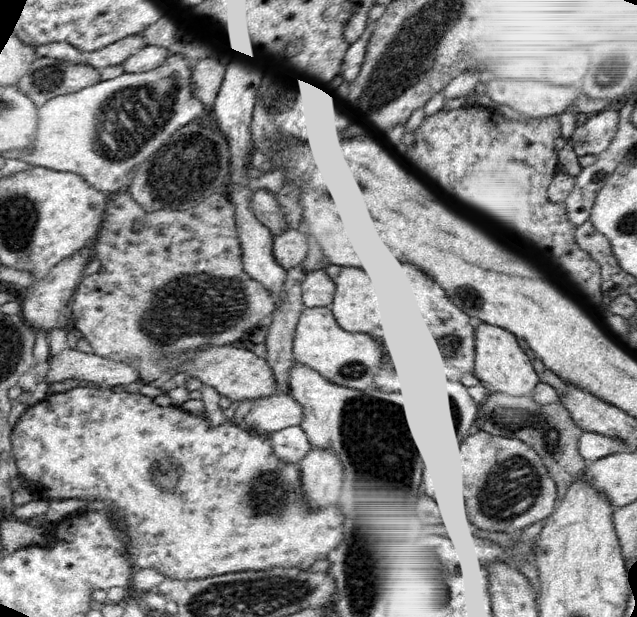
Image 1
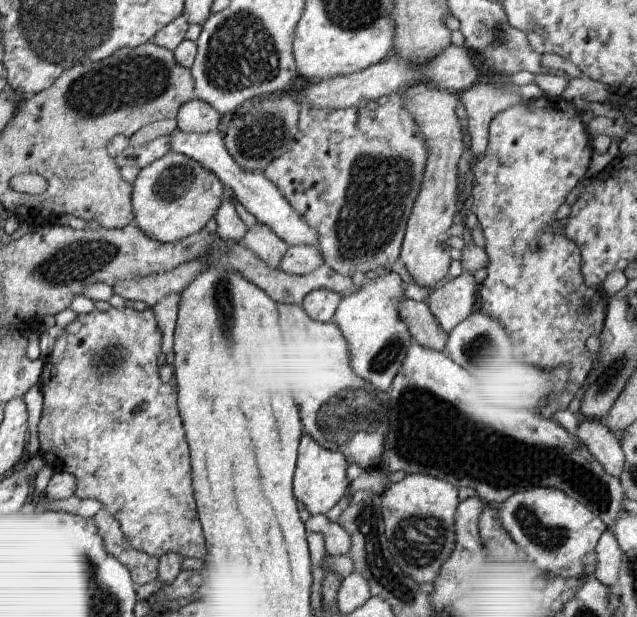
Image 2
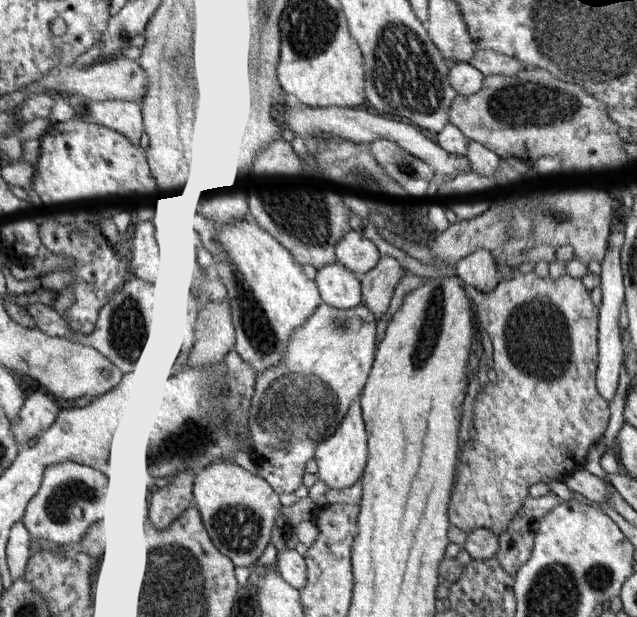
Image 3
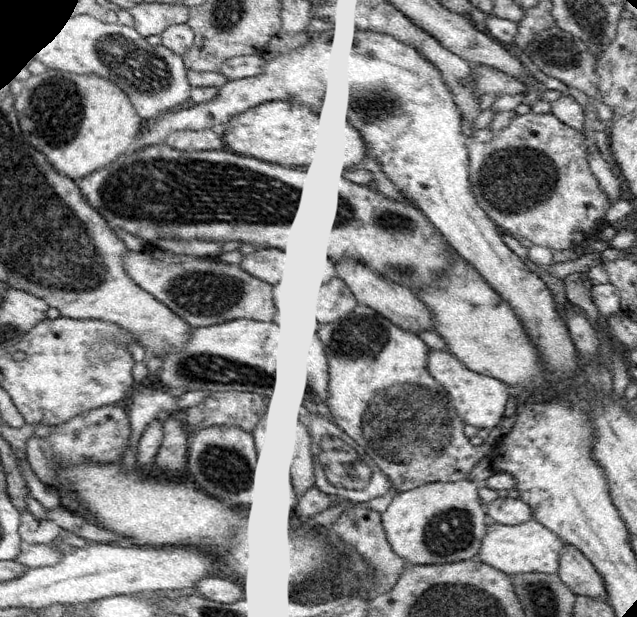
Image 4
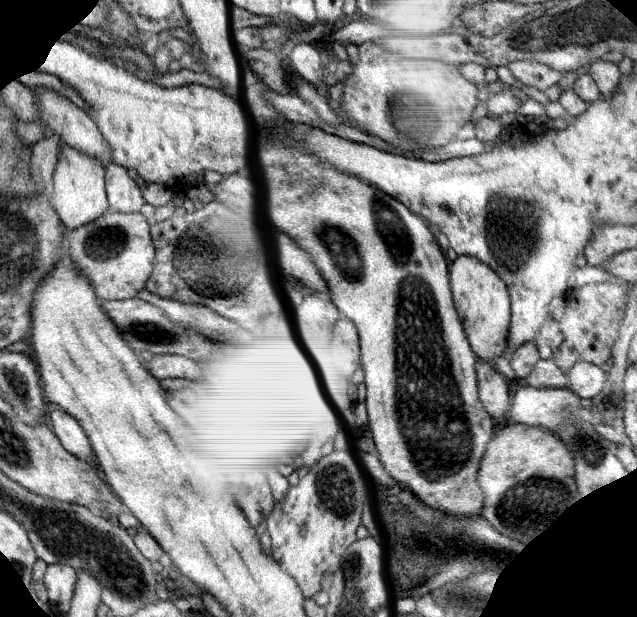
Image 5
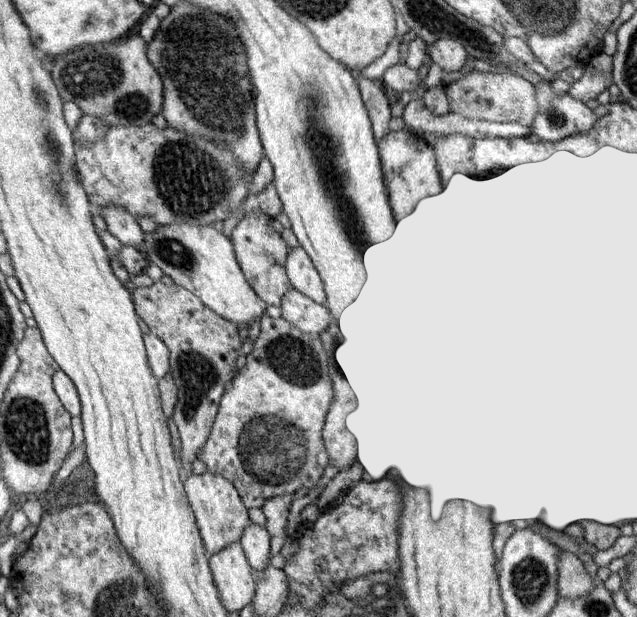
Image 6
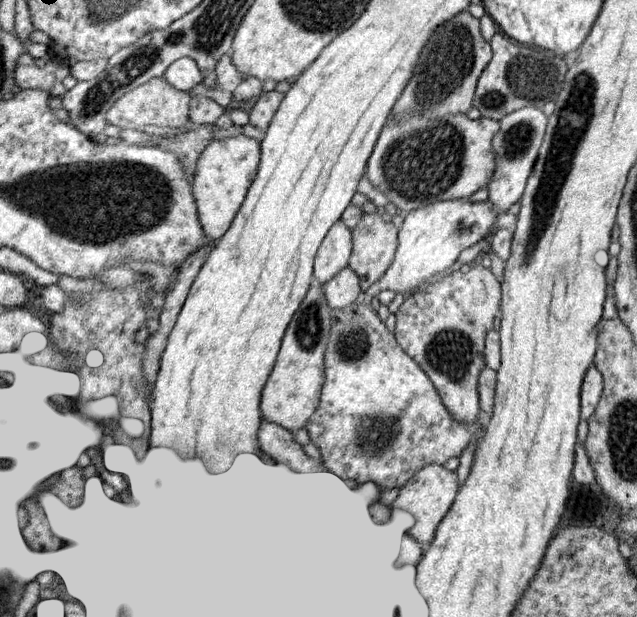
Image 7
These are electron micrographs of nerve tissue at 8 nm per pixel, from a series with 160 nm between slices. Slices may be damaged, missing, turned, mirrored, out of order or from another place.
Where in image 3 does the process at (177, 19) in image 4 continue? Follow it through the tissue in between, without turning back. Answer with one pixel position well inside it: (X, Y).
(447, 29)

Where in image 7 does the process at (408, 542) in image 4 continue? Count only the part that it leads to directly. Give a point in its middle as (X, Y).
(421, 501)

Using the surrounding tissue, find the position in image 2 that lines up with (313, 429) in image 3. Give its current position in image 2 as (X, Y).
(339, 438)

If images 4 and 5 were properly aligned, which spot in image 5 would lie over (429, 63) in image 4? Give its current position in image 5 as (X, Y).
(539, 179)

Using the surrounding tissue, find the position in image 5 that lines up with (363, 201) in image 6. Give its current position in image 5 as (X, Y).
(439, 345)

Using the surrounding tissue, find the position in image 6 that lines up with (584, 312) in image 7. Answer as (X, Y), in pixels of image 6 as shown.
(53, 322)

